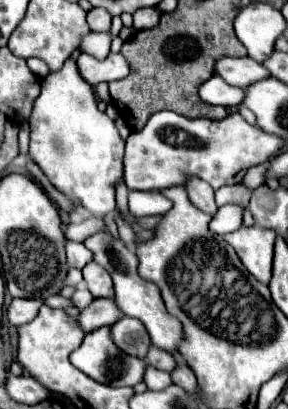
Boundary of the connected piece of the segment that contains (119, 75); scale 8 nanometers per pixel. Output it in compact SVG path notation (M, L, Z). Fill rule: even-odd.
M80 54L76 64L78 64L78 72L82 72L84 82L90 82L90 86L96 86L100 82L122 80L130 72L128 62L122 58L122 54L108 54L108 58L102 62L88 54Z

